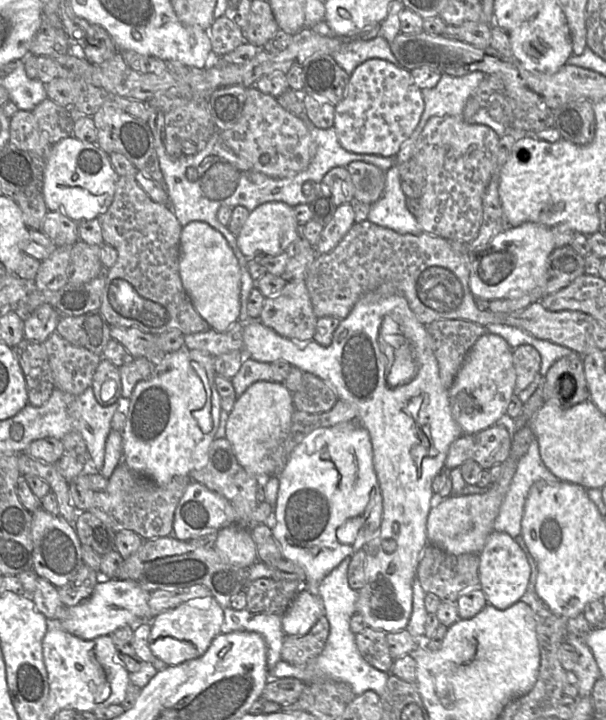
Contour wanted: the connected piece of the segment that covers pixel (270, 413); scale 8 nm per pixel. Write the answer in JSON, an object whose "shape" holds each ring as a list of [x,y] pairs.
{"shape":[[[258,381],[250,385],[237,398],[229,413],[225,437],[232,445],[239,464],[265,486],[271,476],[277,476],[286,464],[284,441],[290,431],[293,406],[293,394],[287,388],[274,381]]]}

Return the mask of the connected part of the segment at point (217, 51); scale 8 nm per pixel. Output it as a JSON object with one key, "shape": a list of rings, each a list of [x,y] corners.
{"shape":[[[226,16],[215,19],[208,32],[212,53],[218,57],[229,54],[247,41],[244,30]]]}

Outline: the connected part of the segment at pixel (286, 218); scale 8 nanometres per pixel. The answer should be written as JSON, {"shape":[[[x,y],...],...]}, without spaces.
{"shape":[[[284,202],[264,203],[250,212],[242,229],[236,235],[239,250],[247,259],[277,256],[291,251],[291,245],[298,238],[299,223],[293,207]]]}

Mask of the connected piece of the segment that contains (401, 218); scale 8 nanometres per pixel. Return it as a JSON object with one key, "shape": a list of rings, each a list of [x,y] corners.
{"shape":[[[394,165],[386,172],[384,193],[371,206],[367,220],[399,234],[423,233],[417,219],[407,208],[407,197],[401,187],[398,166]]]}

